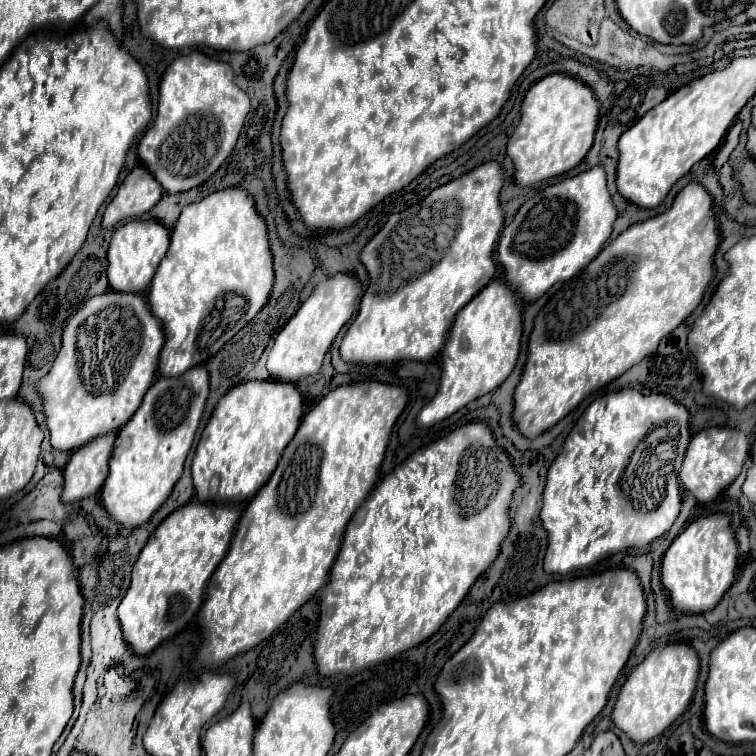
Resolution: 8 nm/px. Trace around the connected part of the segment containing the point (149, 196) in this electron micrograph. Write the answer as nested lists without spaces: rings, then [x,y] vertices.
[[[135,167],[121,187],[117,195],[111,199],[103,213],[103,227],[113,227],[115,223],[131,217],[139,217],[153,209],[163,195],[161,185],[145,167]]]

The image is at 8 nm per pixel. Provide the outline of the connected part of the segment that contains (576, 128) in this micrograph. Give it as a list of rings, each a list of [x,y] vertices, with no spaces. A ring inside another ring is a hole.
[[[565,73],[539,79],[527,91],[521,105],[521,121],[507,143],[507,155],[515,165],[515,181],[527,187],[575,169],[591,149],[597,123],[599,101],[585,83]]]

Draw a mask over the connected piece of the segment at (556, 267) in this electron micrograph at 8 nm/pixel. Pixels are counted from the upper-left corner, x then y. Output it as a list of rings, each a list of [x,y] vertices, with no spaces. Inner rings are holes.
[[[593,167],[589,171],[583,171],[581,175],[545,187],[541,195],[537,193],[529,201],[525,201],[523,207],[517,211],[513,223],[501,231],[497,257],[505,269],[507,283],[519,291],[519,297],[531,303],[539,299],[551,285],[573,279],[599,255],[599,251],[603,249],[605,241],[611,235],[615,219],[617,219],[617,207],[613,205],[609,191],[605,187],[603,167]]]

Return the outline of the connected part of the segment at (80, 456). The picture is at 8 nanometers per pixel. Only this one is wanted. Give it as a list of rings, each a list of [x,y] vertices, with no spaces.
[[[117,433],[103,435],[93,439],[91,443],[79,447],[67,467],[63,469],[65,487],[63,487],[63,501],[77,501],[97,493],[103,487],[103,481],[109,473],[109,459],[113,455]]]

